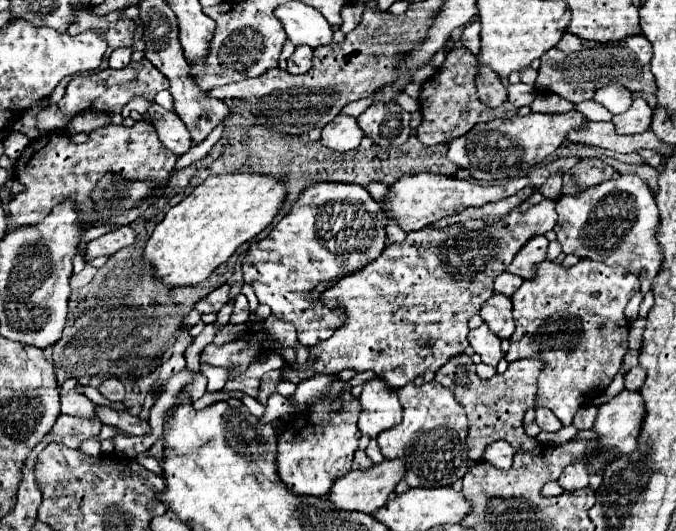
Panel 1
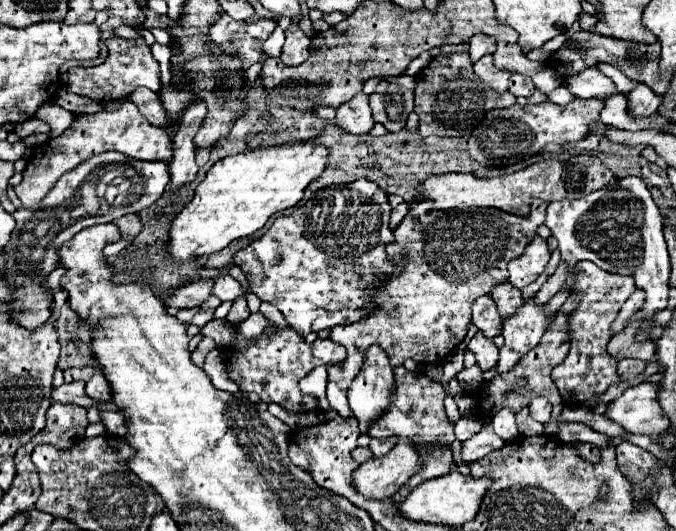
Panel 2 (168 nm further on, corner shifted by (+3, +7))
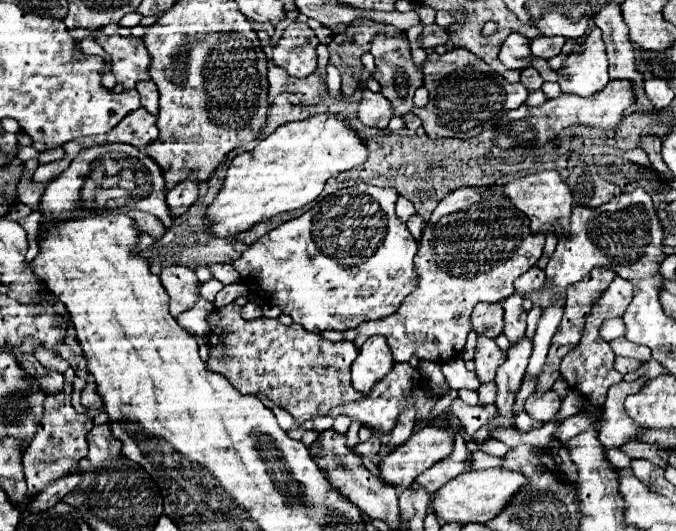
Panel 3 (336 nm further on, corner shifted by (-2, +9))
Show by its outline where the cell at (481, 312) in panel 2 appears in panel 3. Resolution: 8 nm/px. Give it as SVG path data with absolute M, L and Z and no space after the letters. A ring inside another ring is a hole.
M476 304L474 312L472 312L472 326L476 330L476 334L488 336L488 338L496 338L502 334L502 306L500 304Z

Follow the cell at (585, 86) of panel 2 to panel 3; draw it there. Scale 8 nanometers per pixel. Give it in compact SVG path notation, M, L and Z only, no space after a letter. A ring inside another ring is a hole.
M592 26L584 40L584 52L570 54L558 70L558 84L568 94L592 96L608 82L608 60L602 34L598 26Z

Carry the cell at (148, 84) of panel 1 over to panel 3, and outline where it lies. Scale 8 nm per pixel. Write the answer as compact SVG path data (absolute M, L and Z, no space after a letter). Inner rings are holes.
M96 36L96 42L104 48L106 54L110 54L112 60L112 74L116 76L116 82L122 84L124 88L134 88L136 82L140 80L150 80L150 64L152 64L152 56L148 54L144 40L142 38L134 38L134 36Z

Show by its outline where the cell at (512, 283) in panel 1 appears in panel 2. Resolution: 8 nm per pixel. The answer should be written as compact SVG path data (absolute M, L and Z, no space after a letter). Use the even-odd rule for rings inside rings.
M509 282L495 286L493 292L491 292L491 298L495 300L497 310L499 310L499 314L501 314L503 320L507 320L509 316L513 316L519 310L519 306L523 306L521 292L515 286L511 286Z

